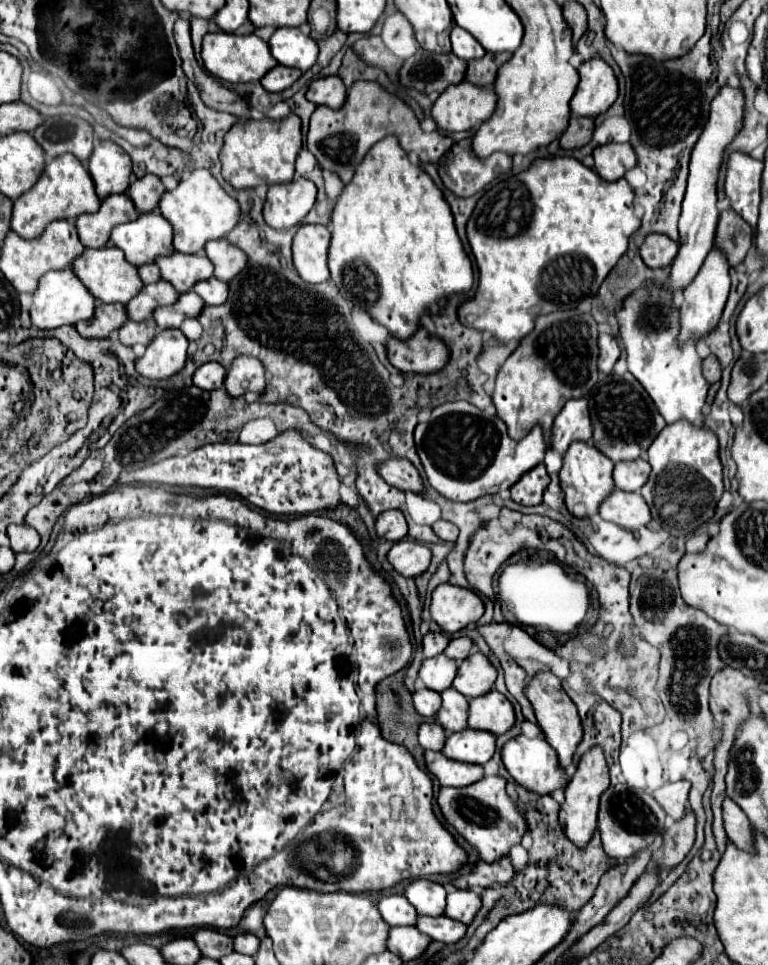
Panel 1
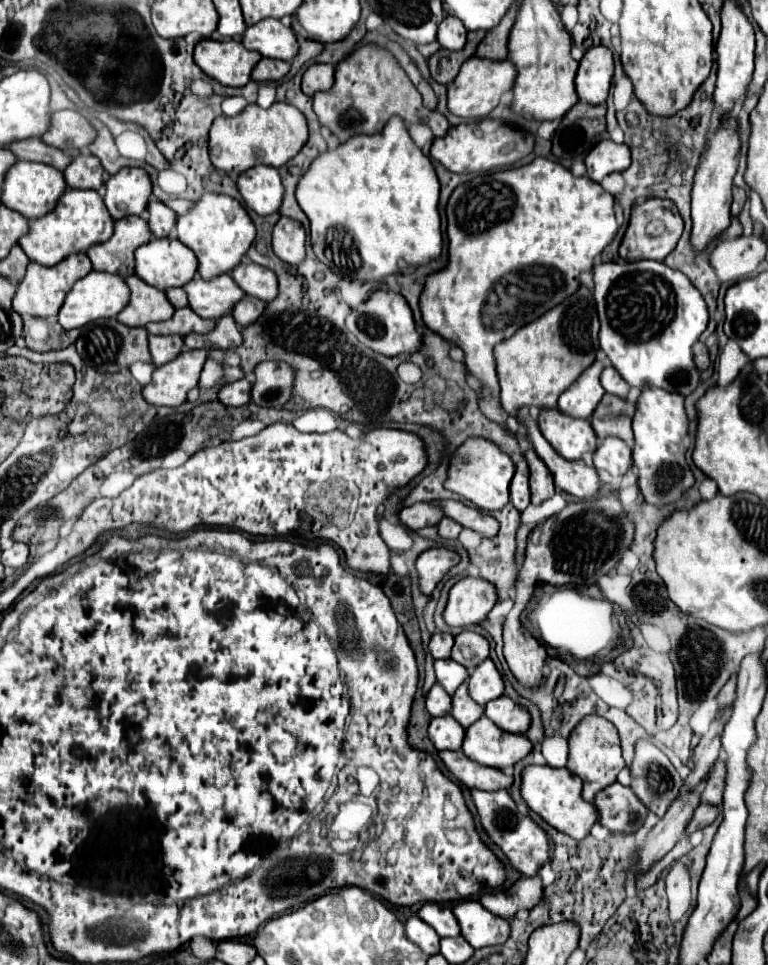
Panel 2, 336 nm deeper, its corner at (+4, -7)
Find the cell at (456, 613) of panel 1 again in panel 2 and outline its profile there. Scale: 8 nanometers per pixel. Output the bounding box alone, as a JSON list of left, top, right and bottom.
[444,578,498,626]

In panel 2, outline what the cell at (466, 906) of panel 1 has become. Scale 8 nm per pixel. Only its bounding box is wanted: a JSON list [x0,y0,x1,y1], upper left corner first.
[452,900,510,948]

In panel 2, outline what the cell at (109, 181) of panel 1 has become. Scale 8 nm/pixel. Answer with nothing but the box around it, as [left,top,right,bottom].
[104,168,152,220]

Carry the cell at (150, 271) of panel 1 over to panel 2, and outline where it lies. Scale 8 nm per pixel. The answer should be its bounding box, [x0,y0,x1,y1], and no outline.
[166,288,188,308]

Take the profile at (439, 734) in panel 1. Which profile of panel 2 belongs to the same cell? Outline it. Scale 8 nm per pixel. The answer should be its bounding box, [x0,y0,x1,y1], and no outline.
[428,714,466,750]

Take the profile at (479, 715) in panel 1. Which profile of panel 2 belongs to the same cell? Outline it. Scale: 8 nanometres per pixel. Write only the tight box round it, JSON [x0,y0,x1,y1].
[484,696,530,734]

